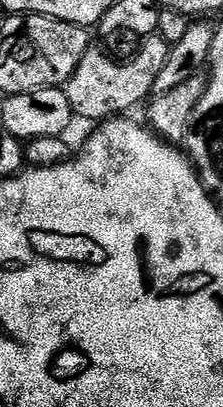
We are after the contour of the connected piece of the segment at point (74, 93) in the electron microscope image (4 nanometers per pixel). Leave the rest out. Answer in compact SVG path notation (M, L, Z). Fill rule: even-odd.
M160 35L146 37L132 57L120 61L106 53L104 48L90 47L79 67L75 67L75 75L71 75L63 87L74 114L78 118L86 117L92 123L104 123L128 114L125 112L135 108L140 101L148 102L155 87L155 79L159 79L159 71L163 71L163 63L167 63L170 48Z

